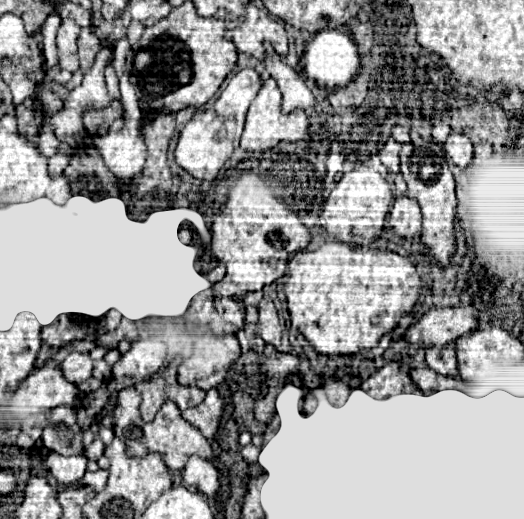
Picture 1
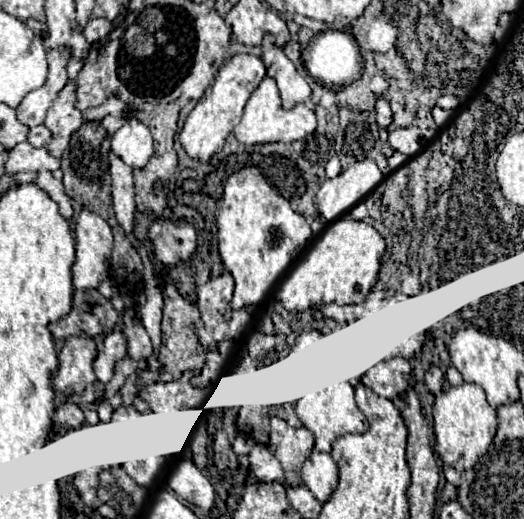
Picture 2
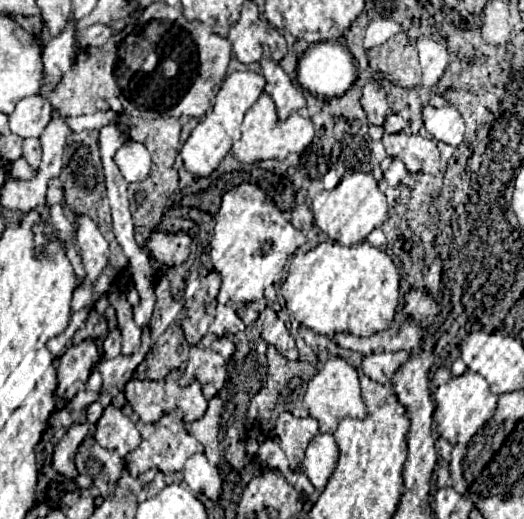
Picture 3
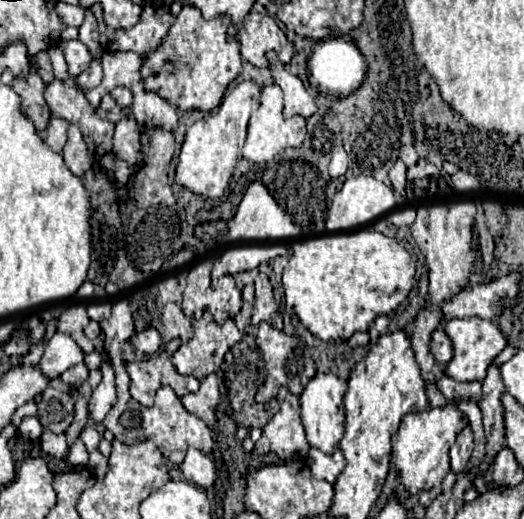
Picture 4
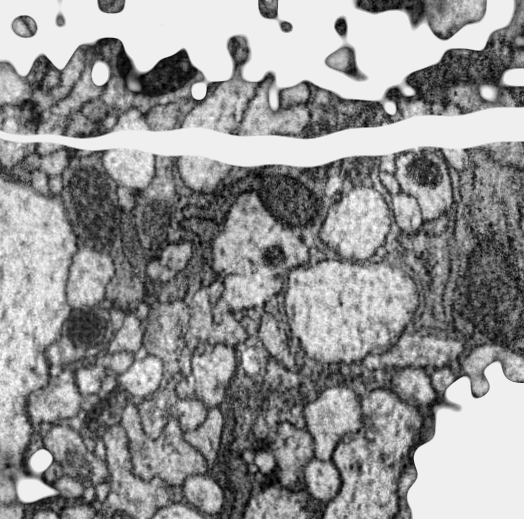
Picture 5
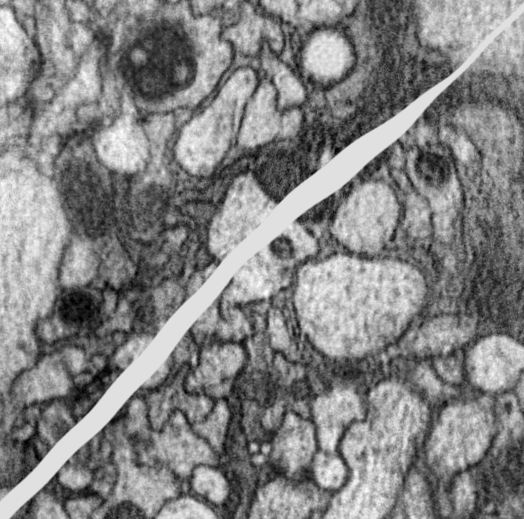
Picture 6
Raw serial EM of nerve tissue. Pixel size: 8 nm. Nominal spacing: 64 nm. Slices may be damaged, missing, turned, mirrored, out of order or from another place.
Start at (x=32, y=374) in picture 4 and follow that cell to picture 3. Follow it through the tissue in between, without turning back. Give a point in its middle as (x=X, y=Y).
(x=75, y=367)

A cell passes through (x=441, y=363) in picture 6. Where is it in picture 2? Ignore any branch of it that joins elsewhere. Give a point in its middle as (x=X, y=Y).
(x=435, y=381)

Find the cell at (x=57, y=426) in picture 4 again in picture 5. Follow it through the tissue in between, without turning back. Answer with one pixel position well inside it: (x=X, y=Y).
(x=63, y=444)

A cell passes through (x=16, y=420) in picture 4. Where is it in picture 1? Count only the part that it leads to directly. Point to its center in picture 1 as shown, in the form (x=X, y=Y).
(x=34, y=425)

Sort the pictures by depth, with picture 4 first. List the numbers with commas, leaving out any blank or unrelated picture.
4, 1, 6, 5, 2, 3

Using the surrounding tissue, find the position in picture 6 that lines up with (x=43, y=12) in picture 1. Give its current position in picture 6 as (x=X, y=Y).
(x=37, y=6)

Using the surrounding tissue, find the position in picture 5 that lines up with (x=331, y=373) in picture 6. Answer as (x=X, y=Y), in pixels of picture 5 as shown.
(x=324, y=380)

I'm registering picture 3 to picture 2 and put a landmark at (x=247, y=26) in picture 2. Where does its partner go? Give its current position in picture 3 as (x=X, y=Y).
(x=248, y=43)

